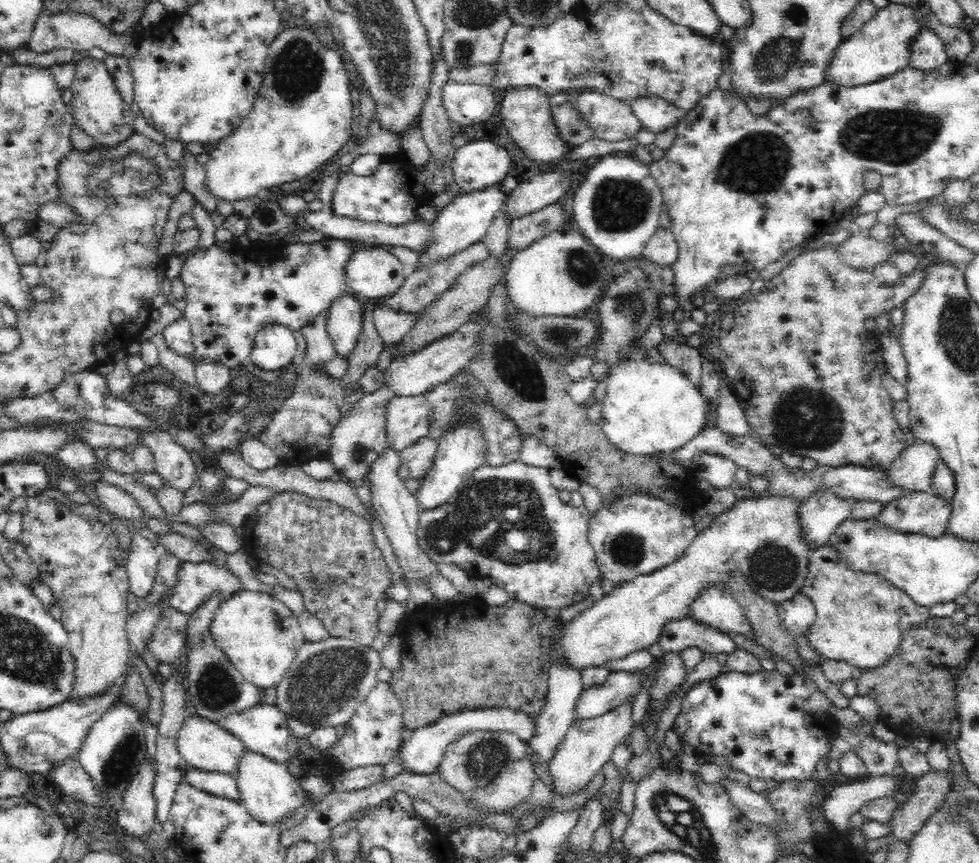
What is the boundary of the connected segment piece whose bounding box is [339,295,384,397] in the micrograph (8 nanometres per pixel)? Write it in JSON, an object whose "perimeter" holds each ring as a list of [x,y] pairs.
{"perimeter":[[[354,295],[354,297],[360,299],[360,301],[364,303],[364,326],[362,326],[356,348],[347,356],[347,360],[349,361],[348,370],[346,370],[346,374],[339,379],[342,389],[344,389],[344,397],[350,397],[353,393],[356,393],[359,390],[360,378],[365,376],[370,368],[376,366],[378,356],[380,356],[380,352],[384,350],[384,345],[377,337],[377,332],[371,319],[372,311],[376,305],[373,301],[366,298],[357,297],[356,295]]]}

